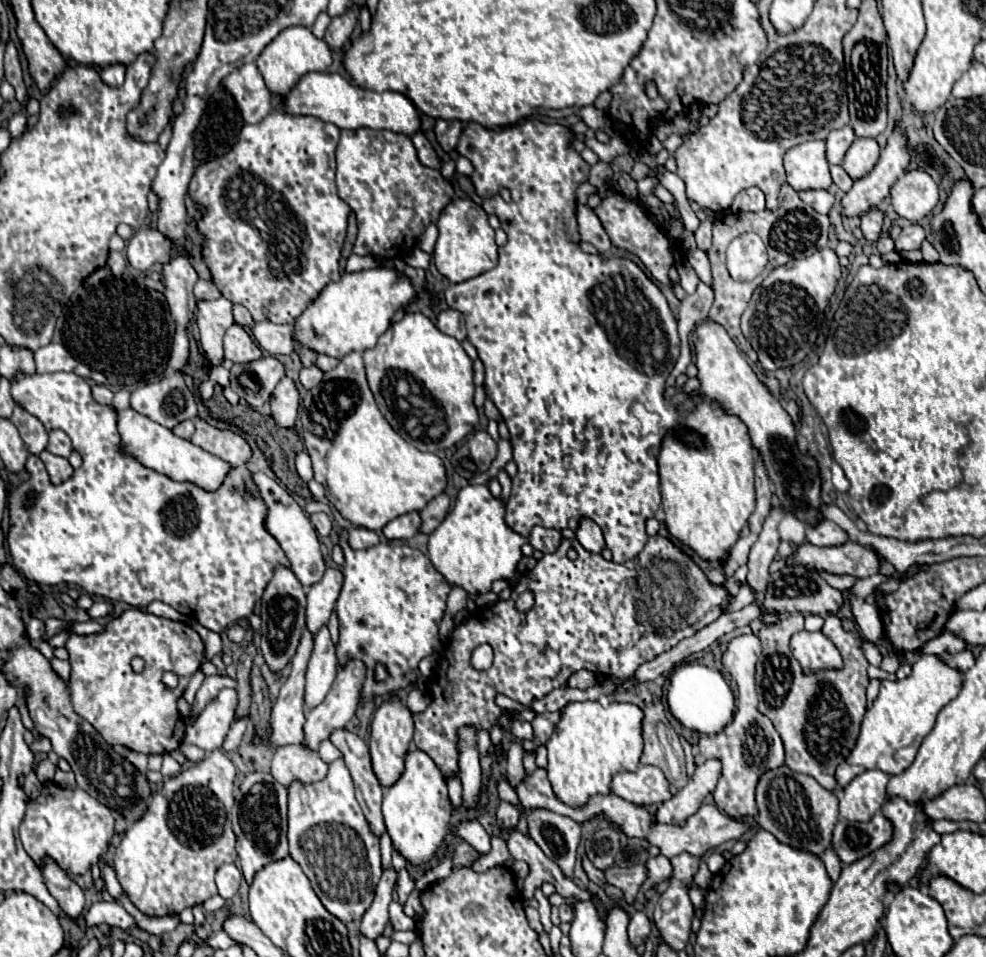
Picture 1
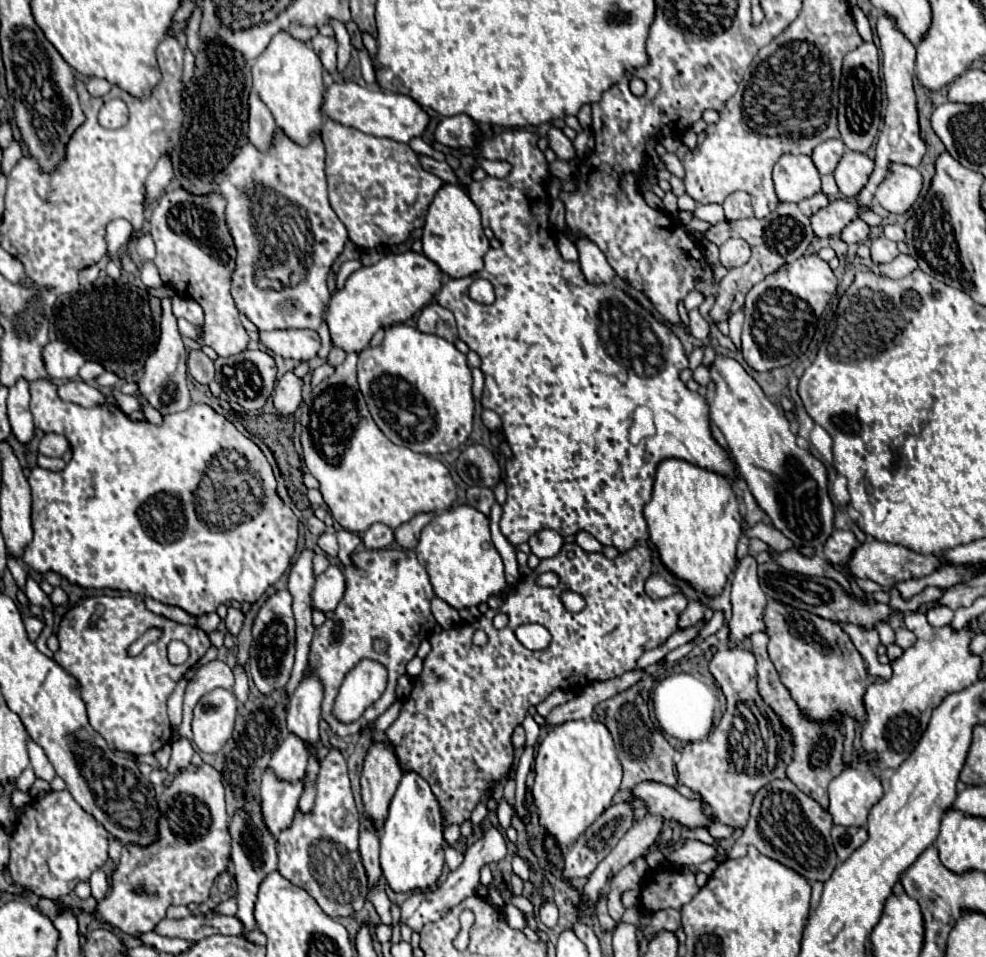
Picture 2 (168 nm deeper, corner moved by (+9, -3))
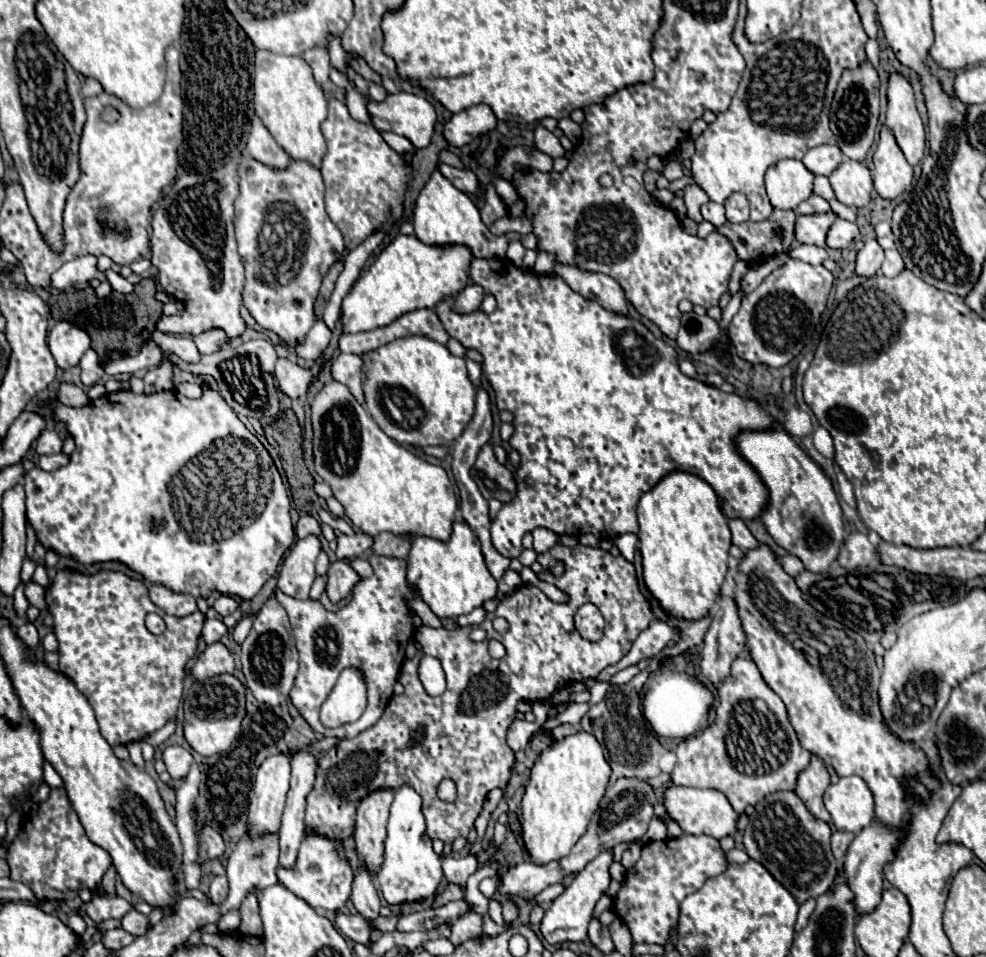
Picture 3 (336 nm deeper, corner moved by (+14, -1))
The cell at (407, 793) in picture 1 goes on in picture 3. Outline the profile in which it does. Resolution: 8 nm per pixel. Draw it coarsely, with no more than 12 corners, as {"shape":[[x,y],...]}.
{"shape":[[402,785],[376,873],[390,905],[442,881],[422,797]]}

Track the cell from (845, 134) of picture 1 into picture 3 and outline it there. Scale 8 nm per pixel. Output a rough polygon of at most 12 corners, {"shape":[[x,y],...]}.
{"shape":[[838,145],[810,149],[802,163],[814,175],[830,175],[844,161]]}

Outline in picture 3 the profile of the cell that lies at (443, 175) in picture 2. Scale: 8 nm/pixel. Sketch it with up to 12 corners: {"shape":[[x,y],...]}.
{"shape":[[446,163],[436,169],[464,193],[480,187],[468,169],[456,169]]}

